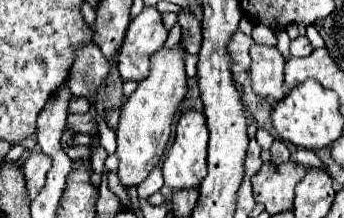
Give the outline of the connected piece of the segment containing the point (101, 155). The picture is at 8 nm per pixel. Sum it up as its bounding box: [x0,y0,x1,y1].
[92,141,108,175]

